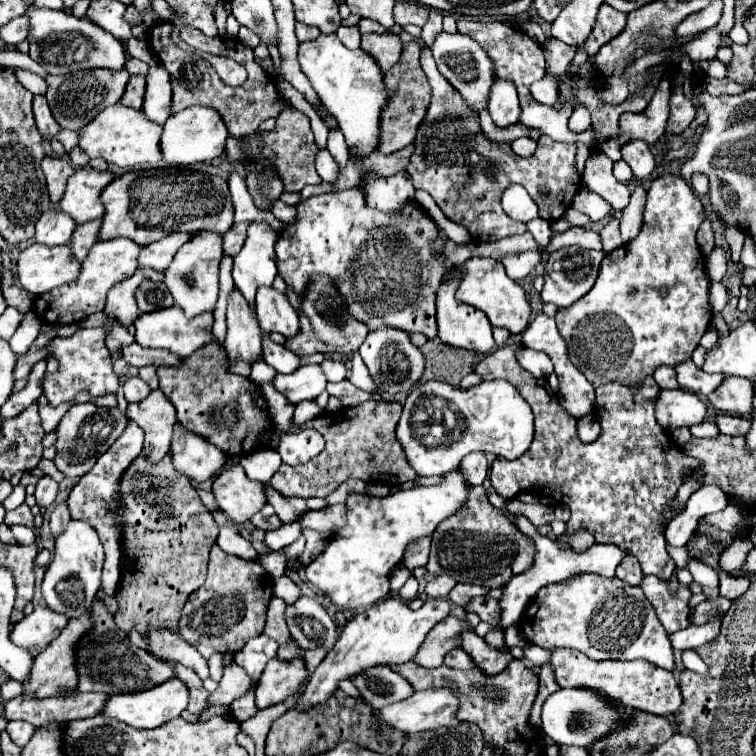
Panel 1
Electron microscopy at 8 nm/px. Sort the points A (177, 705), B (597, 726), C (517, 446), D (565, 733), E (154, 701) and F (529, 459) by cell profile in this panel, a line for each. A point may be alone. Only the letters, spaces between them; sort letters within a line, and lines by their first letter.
A E
B D
C
F

